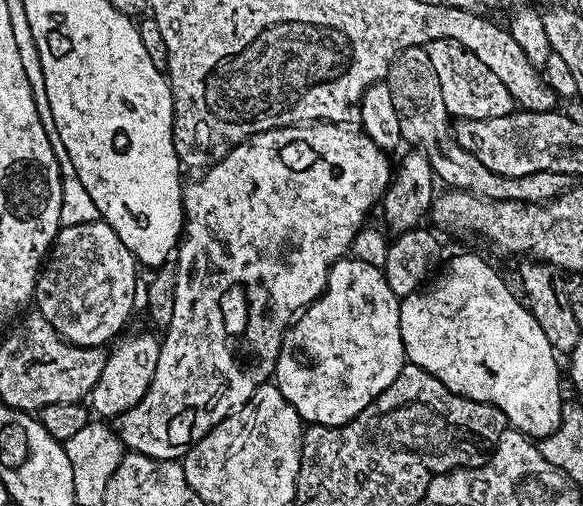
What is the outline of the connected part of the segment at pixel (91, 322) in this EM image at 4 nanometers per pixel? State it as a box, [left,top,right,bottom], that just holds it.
[35,220,138,346]

